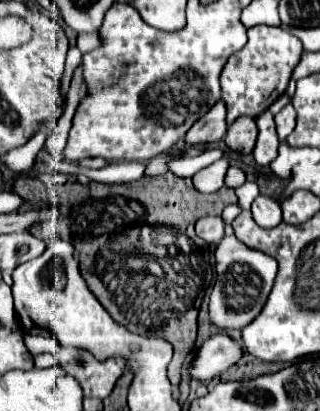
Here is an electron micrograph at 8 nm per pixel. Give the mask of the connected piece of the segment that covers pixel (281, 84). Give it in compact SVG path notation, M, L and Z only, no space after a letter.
M259 25L251 27L247 35L247 45L229 57L227 65L221 71L223 101L227 105L227 125L231 125L237 117L257 117L259 113L267 111L269 105L285 93L291 73L303 53L299 39L281 27Z

